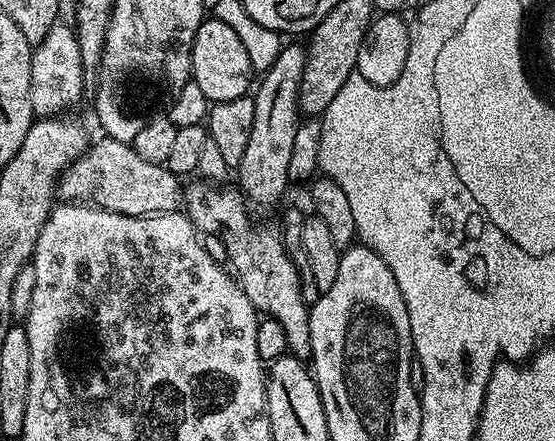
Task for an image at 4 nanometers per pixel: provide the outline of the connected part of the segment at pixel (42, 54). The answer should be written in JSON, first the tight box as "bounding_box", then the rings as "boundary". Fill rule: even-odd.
{"bounding_box":[31,20,87,119],"boundary":[[[59,20],[47,32],[43,41],[36,43],[31,60],[31,108],[38,119],[61,116],[66,113],[68,106],[73,106],[85,94],[85,78],[87,72],[83,69],[83,60],[79,56],[79,40],[72,25],[64,26]]]}

